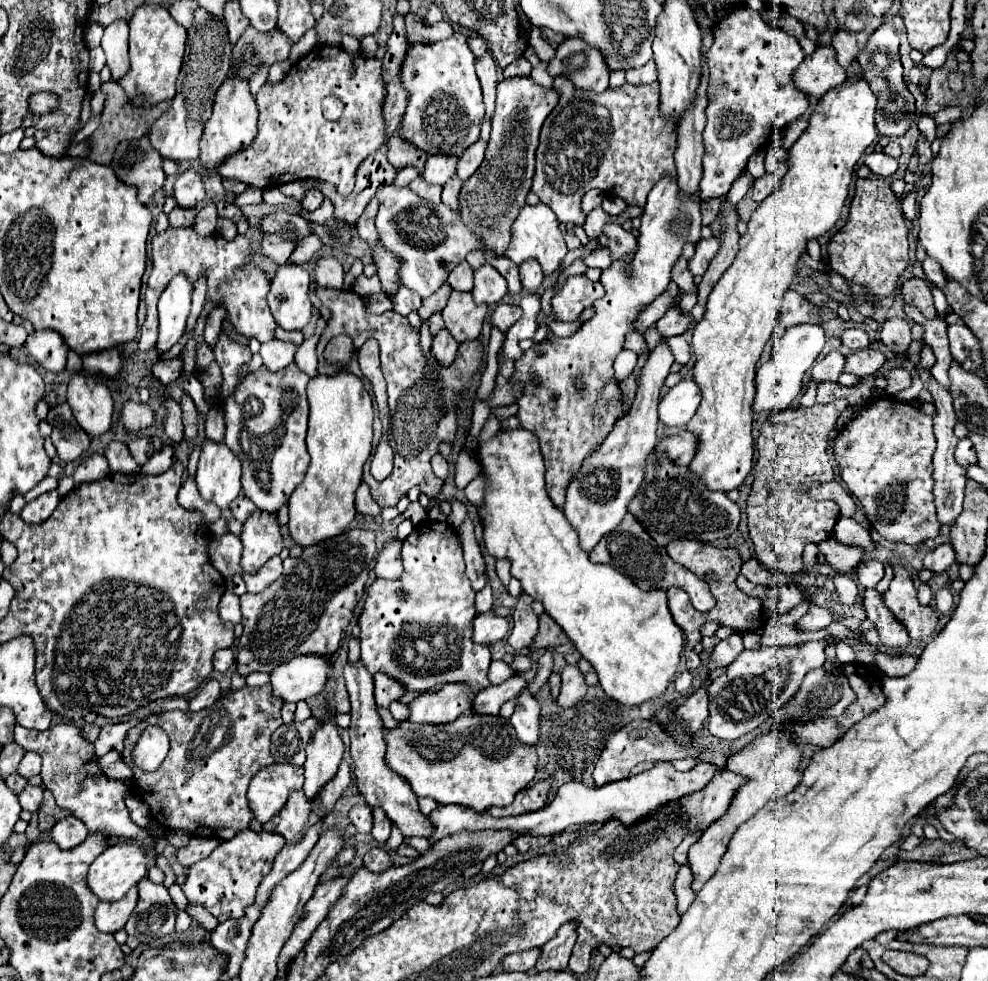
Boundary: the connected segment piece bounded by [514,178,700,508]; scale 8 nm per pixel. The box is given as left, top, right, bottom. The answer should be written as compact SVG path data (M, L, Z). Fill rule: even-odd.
M660 178L648 202L644 206L640 224L638 250L632 260L632 270L626 274L622 262L614 262L610 268L602 270L600 282L606 294L596 302L596 314L584 322L584 326L568 338L542 340L520 360L516 360L514 382L524 384L524 396L518 398L518 418L520 426L532 430L542 448L546 462L546 490L556 506L564 506L566 486L574 472L580 470L582 460L600 446L604 436L612 430L616 420L622 416L622 394L618 382L614 380L612 362L622 350L622 342L632 322L640 314L642 306L650 304L660 296L668 282L670 270L686 242L700 240L700 200L680 198L680 188L674 178ZM530 374L540 380L540 386L530 382ZM574 376L580 376L586 384L584 390L574 388Z

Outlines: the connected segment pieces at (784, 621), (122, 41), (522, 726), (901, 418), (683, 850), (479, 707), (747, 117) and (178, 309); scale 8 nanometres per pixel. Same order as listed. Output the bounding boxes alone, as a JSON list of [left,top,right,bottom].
[[762,601,826,646],[102,22,130,82],[510,694,540,746],[832,396,942,544],[674,832,700,866],[474,674,526,714],[700,6,808,198],[156,274,192,356]]

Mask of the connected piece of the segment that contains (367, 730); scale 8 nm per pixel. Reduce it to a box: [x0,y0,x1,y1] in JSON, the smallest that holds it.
[344,662,428,838]

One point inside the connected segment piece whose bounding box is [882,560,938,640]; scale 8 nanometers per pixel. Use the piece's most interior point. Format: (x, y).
(920, 621)

